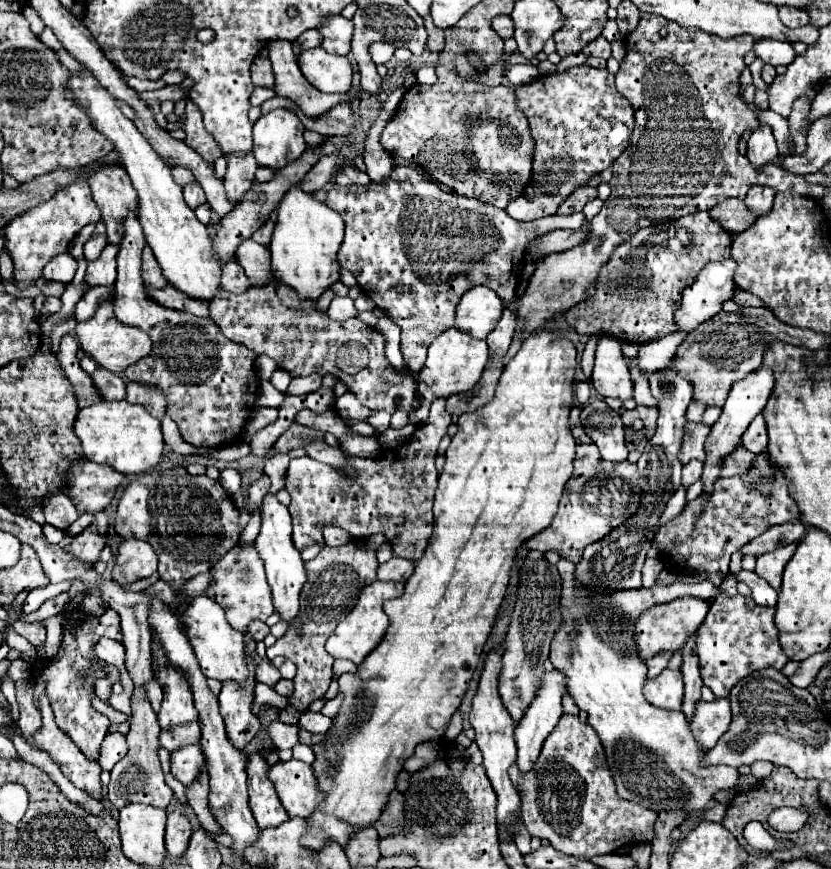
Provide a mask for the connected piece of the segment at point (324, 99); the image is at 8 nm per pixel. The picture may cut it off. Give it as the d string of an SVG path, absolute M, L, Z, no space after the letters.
M274 40L270 44L270 62L276 76L274 92L278 96L292 98L308 116L320 116L336 104L350 102L360 87L360 74L356 72L353 74L352 87L346 94L322 94L320 90L314 90L314 86L310 86L300 72L288 40Z

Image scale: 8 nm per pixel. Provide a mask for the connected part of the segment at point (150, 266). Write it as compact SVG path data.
M146 245L142 252L141 276L144 285L148 288L160 289L166 287L166 278L162 276L162 270L152 254L150 246Z

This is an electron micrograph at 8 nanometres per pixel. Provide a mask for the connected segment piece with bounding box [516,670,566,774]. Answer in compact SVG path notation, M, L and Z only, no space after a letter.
M558 670L546 672L544 678L542 678L542 686L538 690L538 696L534 698L534 702L526 710L526 716L516 726L516 746L518 746L518 760L516 760L516 764L518 764L522 774L532 770L534 762L540 756L540 750L542 750L542 744L544 744L546 736L554 730L554 726L558 724L560 716L564 714L564 710L562 710L562 690L566 690L562 672L558 672Z

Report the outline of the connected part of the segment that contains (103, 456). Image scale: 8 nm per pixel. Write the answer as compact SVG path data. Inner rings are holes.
M126 400L98 402L78 412L74 422L74 434L78 434L84 454L90 462L108 464L114 470L130 476L154 468L164 456L164 440L160 422L142 406L134 406Z

